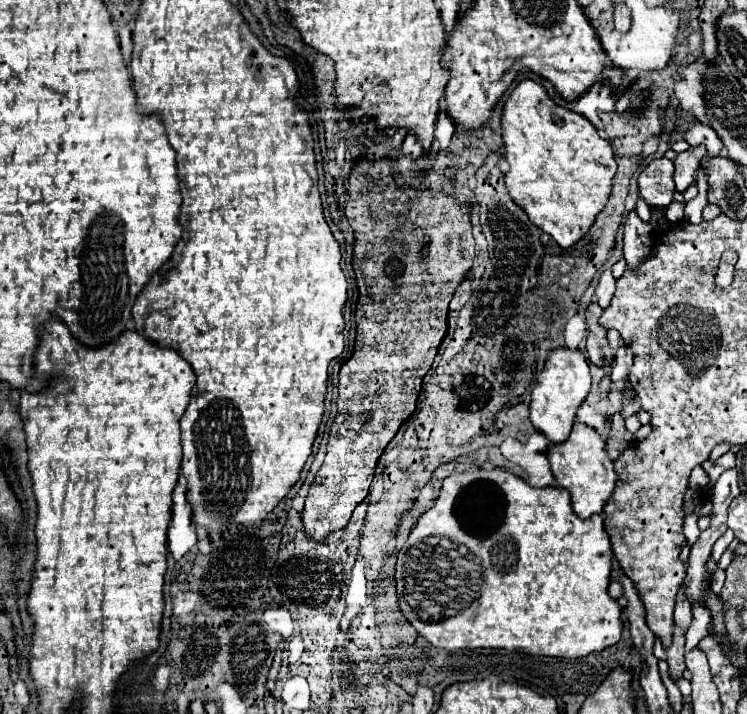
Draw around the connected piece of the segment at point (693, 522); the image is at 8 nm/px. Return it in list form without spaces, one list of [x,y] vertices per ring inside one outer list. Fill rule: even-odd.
[[[694,510],[684,520],[683,533],[685,534],[687,544],[690,546],[692,546],[698,540],[701,534],[701,531],[697,525],[699,517],[700,516]]]

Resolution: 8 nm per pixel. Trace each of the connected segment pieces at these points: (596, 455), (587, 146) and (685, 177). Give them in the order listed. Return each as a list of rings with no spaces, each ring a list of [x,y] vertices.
[[[575,424],[571,436],[561,442],[553,444],[547,452],[551,462],[551,472],[557,478],[561,488],[567,488],[571,494],[571,506],[579,518],[589,518],[593,514],[601,514],[603,506],[611,498],[611,492],[617,482],[617,474],[613,470],[613,460],[605,450],[603,438],[585,424]]]
[[[523,80],[517,84],[503,108],[503,142],[505,142],[505,160],[509,162],[509,172],[505,174],[507,190],[517,206],[521,206],[529,220],[549,234],[561,248],[577,244],[593,226],[597,214],[605,208],[613,176],[617,172],[617,162],[613,148],[603,140],[597,128],[583,116],[573,110],[563,110],[557,106],[545,88],[533,80]]]
[[[689,148],[675,158],[675,190],[685,192],[695,182],[695,172],[707,152],[703,148]]]

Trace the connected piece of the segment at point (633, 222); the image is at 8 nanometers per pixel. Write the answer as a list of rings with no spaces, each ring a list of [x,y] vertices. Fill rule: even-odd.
[[[629,212],[625,222],[625,238],[623,238],[623,252],[627,266],[635,270],[647,256],[653,254],[653,246],[657,242],[657,232],[651,224],[645,224],[637,212]]]

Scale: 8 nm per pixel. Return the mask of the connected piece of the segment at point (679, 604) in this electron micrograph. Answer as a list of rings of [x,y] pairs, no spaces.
[[[685,583],[681,584],[676,599],[676,605],[674,608],[673,618],[674,622],[680,626],[686,633],[692,620],[691,605],[687,602],[685,598],[685,593],[683,586]]]

